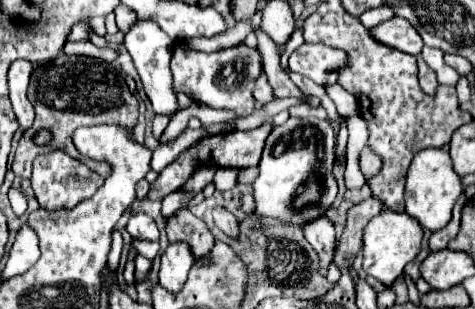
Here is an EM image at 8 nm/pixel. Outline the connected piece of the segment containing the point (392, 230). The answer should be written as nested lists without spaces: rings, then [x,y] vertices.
[[[383,210],[377,214],[367,226],[363,234],[363,268],[369,276],[377,278],[385,286],[393,284],[401,274],[403,268],[419,254],[423,240],[423,228],[413,220],[409,214],[397,214],[391,210]]]

